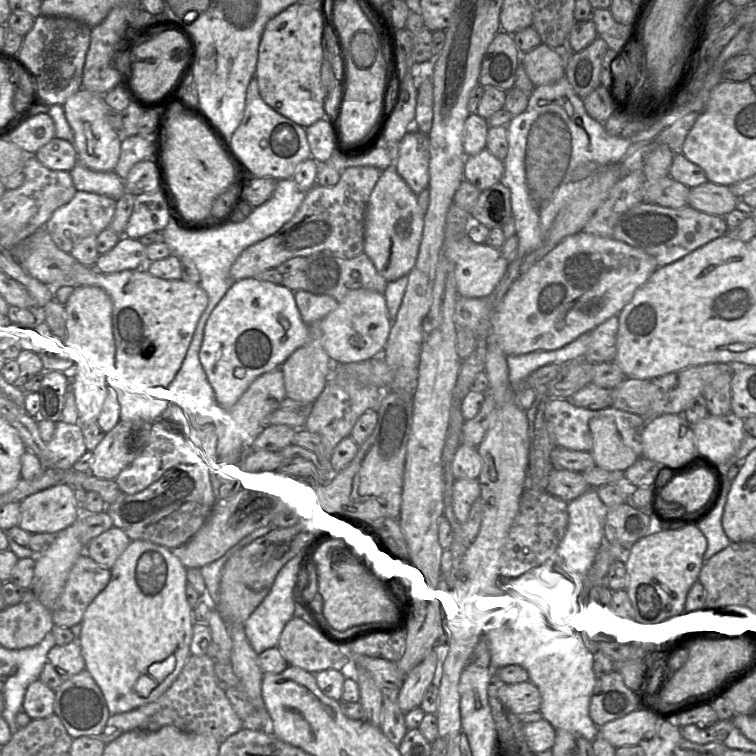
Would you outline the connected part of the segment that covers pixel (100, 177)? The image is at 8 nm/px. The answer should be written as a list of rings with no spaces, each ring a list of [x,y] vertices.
[[[77,162],[70,175],[77,191],[106,195],[115,200],[126,193],[124,181],[114,171],[96,172]]]

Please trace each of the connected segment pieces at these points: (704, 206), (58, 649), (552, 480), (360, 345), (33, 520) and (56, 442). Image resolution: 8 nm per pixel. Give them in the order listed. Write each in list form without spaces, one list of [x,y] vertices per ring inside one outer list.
[[[709,181],[690,189],[688,205],[692,208],[716,216],[725,216],[736,209],[738,198],[728,186]]]
[[[73,641],[66,645],[55,645],[48,652],[48,662],[65,681],[85,670],[85,661],[80,644]]]
[[[552,469],[548,475],[546,491],[569,503],[591,487],[581,473],[565,469]]]
[[[364,288],[354,289],[320,321],[321,344],[332,364],[364,361],[381,355],[391,326],[384,294]]]
[[[58,484],[27,496],[19,503],[18,525],[21,529],[35,533],[56,534],[72,525],[80,511],[74,504],[74,488],[67,484]]]
[[[55,422],[54,434],[47,445],[47,467],[71,469],[87,451],[82,429],[78,424]]]

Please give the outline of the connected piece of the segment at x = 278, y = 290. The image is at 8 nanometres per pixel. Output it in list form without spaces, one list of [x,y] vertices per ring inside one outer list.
[[[256,277],[234,281],[206,322],[199,352],[200,363],[221,401],[222,412],[228,415],[256,378],[280,368],[297,348],[307,342],[308,336],[308,327],[301,318],[292,290]]]

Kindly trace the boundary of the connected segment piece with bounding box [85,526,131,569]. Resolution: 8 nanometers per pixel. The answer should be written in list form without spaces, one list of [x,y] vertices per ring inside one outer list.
[[[112,526],[92,539],[86,546],[85,553],[96,563],[111,569],[130,542],[131,539],[122,529]]]

